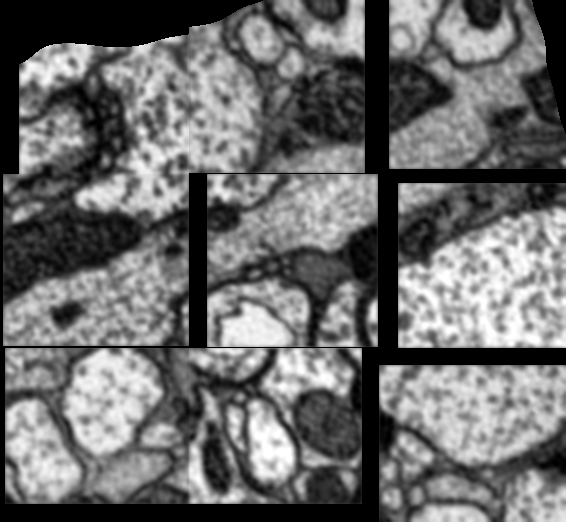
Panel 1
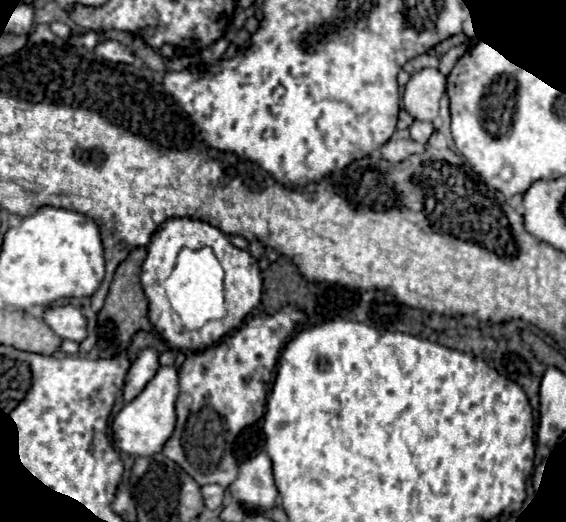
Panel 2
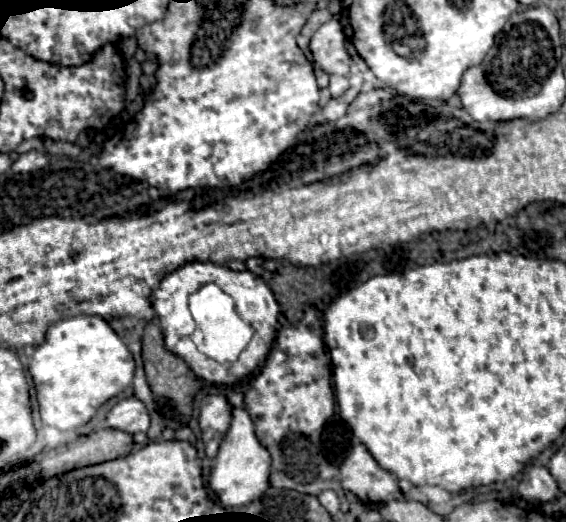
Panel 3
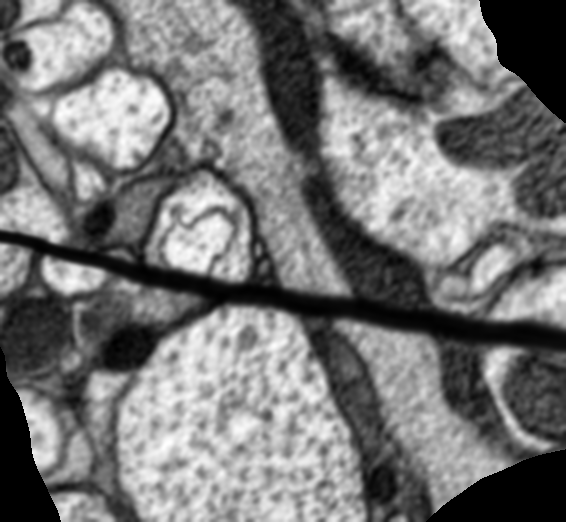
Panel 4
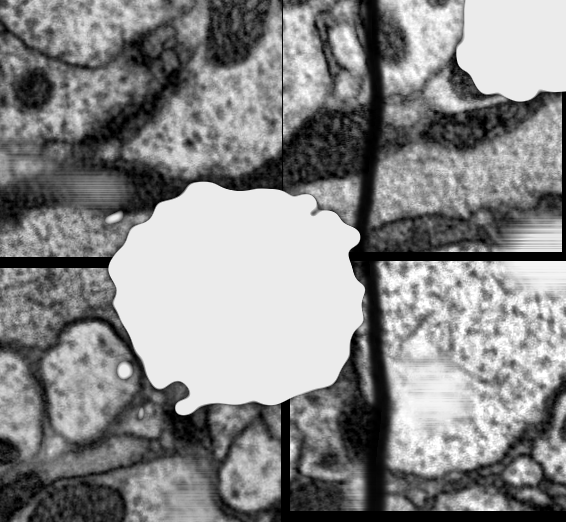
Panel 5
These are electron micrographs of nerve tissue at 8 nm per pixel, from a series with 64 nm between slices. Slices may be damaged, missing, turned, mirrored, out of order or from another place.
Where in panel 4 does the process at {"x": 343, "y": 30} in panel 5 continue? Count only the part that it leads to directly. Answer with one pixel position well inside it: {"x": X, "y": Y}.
{"x": 497, "y": 260}

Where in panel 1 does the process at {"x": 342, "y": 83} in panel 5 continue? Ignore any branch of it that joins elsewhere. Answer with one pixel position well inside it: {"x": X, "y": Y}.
{"x": 292, "y": 67}

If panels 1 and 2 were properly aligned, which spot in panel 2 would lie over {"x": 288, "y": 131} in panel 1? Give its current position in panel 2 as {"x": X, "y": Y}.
{"x": 382, "y": 178}

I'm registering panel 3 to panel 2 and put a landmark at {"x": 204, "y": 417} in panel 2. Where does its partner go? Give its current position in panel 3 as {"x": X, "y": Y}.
{"x": 288, "y": 436}

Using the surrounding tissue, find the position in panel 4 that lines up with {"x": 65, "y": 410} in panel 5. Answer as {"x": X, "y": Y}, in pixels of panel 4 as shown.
{"x": 77, "y": 106}

